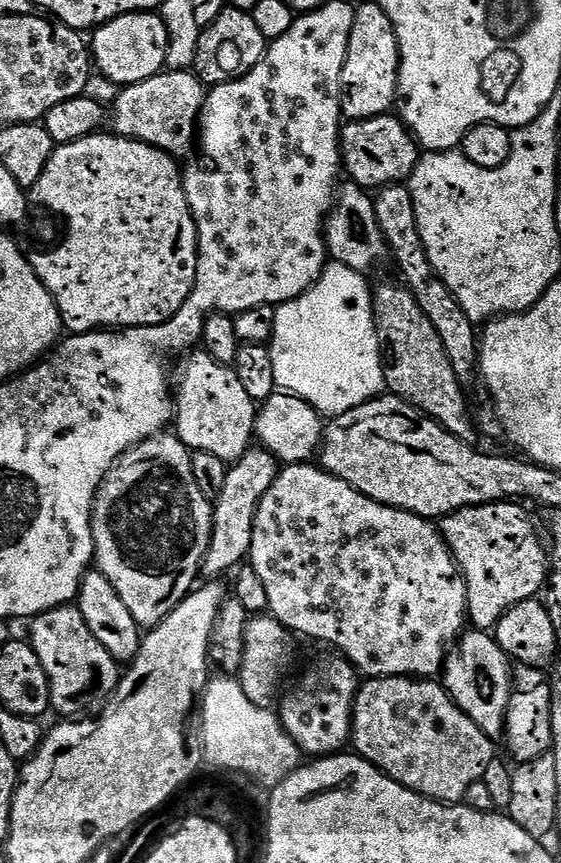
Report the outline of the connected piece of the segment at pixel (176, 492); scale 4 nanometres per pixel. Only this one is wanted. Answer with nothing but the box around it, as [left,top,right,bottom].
[92,435,213,630]

